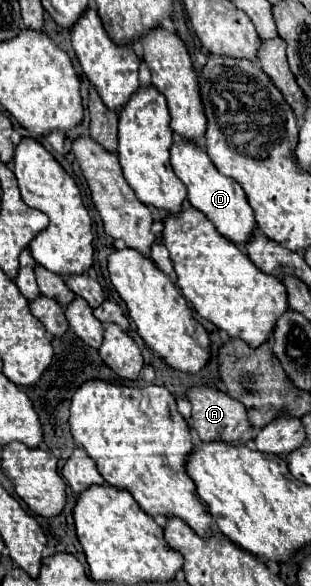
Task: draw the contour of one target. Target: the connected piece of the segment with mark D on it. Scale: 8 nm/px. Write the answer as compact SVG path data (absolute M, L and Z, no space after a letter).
M184 139L176 141L172 145L172 169L178 175L178 179L186 185L188 201L214 223L220 235L224 235L226 239L230 239L232 243L240 247L250 241L250 237L256 231L256 221L254 221L254 211L248 205L244 191L234 179L228 179L226 175L218 173L218 169L214 167L214 163L210 161L204 149Z

